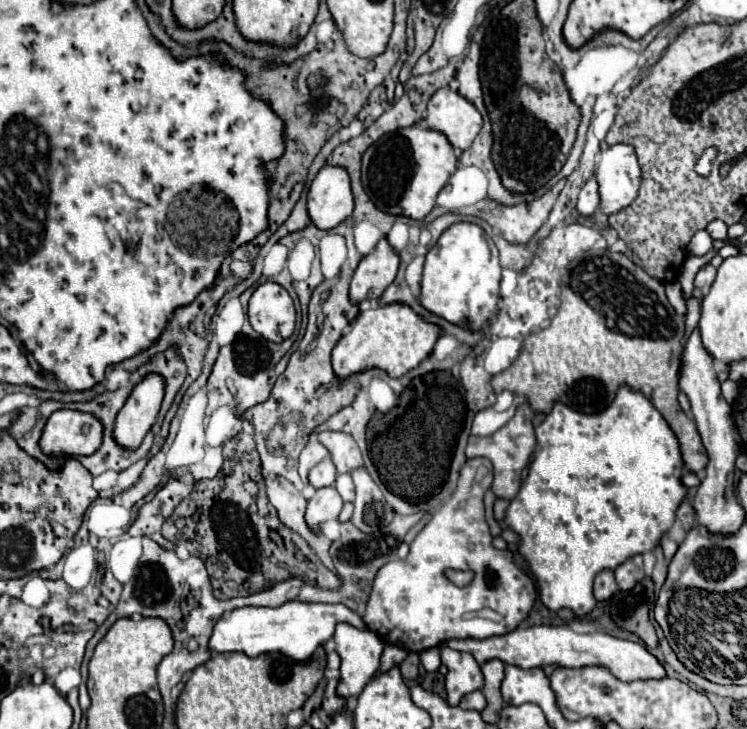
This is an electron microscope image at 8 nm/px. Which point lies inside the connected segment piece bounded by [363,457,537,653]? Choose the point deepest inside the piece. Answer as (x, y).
(412, 605)

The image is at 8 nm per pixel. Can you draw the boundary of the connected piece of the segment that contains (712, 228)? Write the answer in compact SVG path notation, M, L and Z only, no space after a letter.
M711 221L709 225L707 225L707 233L713 237L713 239L727 239L727 223L723 223L723 221Z

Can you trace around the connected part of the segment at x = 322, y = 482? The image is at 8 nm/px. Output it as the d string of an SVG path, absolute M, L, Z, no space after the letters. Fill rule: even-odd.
M323 459L321 463L317 463L311 471L309 471L309 483L319 489L319 487L329 487L335 483L337 477L337 469L331 463L331 459Z

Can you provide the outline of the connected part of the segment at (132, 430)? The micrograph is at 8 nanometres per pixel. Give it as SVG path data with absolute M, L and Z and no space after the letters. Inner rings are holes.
M145 375L131 395L127 403L121 407L115 421L115 439L125 449L133 451L141 445L147 431L153 427L155 417L159 413L163 401L163 375Z

